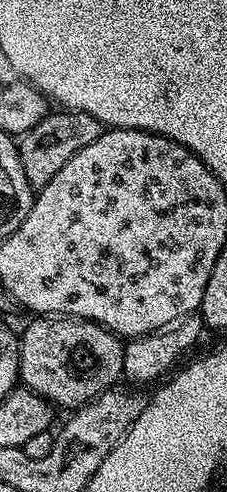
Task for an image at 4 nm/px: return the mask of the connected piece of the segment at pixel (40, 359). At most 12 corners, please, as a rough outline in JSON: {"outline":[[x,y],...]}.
{"outline":[[53,314],[20,334],[19,379],[77,410],[119,383],[123,341]]}

